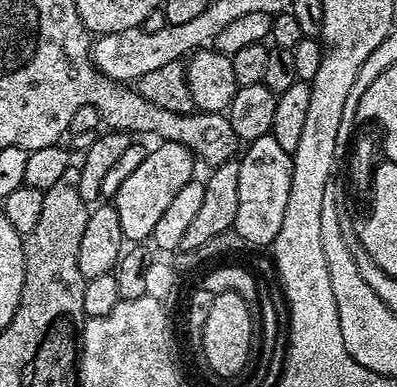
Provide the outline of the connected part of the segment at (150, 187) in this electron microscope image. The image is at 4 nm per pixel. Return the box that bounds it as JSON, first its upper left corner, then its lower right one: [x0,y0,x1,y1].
[112,141,196,245]

